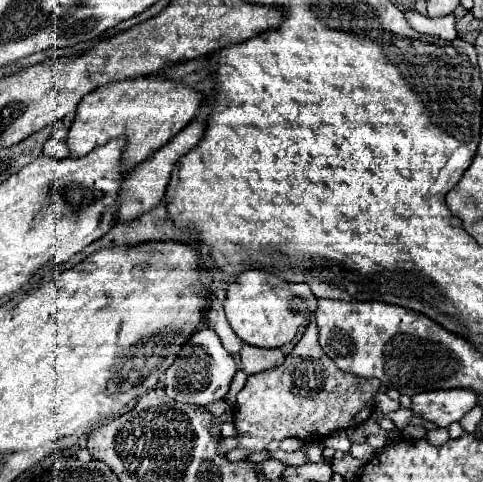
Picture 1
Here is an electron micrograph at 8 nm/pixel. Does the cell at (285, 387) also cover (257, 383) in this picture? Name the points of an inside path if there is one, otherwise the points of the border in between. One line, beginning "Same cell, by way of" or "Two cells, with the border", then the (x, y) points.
Same cell, by way of (264, 395)

